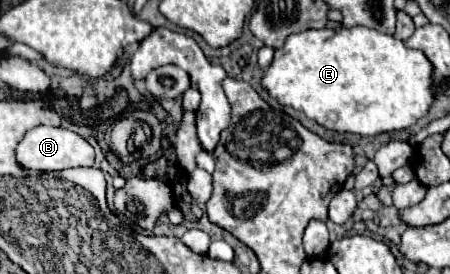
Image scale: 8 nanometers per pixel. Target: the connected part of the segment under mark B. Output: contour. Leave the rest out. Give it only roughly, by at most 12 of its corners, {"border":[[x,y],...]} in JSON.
{"border":[[39,125],[17,145],[25,169],[91,167],[95,151],[69,129]]}

